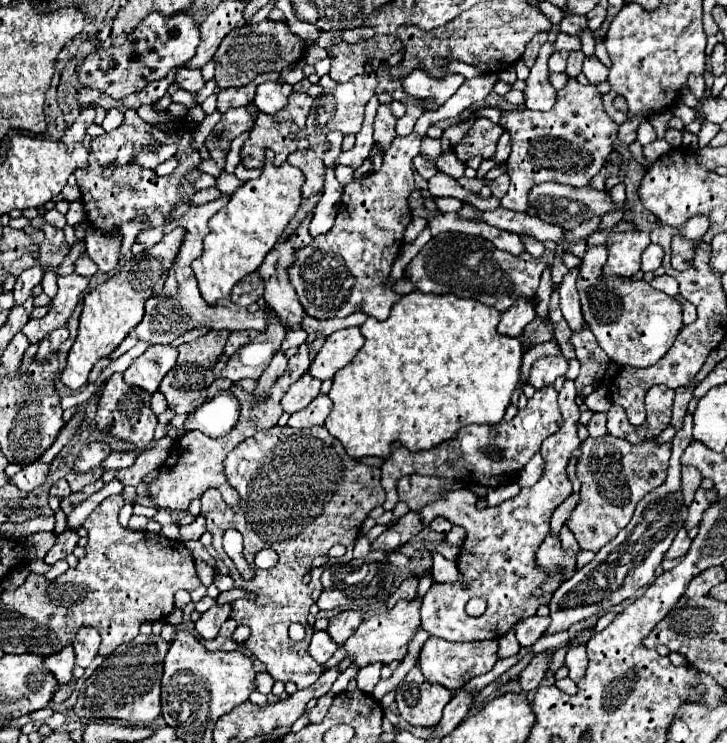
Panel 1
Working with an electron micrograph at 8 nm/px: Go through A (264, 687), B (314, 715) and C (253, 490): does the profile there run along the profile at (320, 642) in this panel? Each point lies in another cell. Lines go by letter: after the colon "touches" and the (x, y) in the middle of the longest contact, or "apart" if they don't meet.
A: apart
B: apart
C: touches (309, 651)

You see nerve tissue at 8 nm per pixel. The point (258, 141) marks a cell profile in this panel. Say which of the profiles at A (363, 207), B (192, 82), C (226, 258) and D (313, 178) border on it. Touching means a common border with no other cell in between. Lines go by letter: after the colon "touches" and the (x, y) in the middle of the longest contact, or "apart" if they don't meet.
A: apart
B: apart
C: touches (279, 163)
D: touches (291, 152)

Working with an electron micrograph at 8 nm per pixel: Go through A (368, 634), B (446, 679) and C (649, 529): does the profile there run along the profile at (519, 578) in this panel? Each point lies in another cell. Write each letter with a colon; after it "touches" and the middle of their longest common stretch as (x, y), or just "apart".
A: touches (419, 614)
B: touches (463, 641)
C: touches (553, 592)

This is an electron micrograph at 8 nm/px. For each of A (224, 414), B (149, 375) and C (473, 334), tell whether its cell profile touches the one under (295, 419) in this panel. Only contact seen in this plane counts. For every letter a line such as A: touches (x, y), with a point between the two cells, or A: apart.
A: apart
B: apart
C: touches (331, 409)

